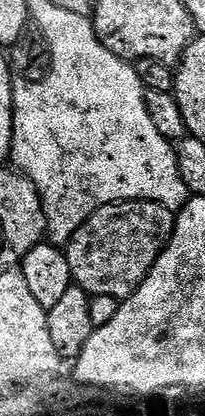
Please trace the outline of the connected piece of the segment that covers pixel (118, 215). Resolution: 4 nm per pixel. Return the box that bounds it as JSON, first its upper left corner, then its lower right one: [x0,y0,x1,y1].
[65,202,176,300]

